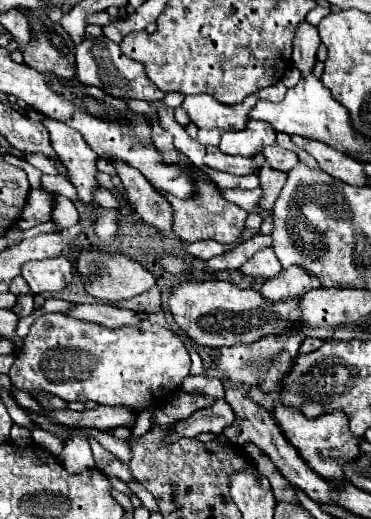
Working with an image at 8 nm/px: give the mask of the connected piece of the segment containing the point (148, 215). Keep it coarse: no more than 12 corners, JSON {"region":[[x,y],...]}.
{"region":[[112,163],[140,219],[172,231],[174,215],[138,169]]}

